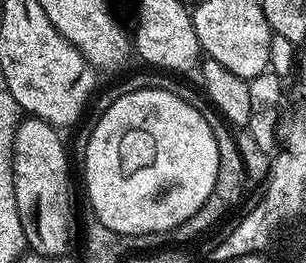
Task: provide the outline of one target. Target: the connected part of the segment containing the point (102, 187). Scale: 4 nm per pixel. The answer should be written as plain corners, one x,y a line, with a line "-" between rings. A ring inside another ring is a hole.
150,88
119,96
99,117
85,146
85,190
96,221
120,234
158,234
195,216
211,198
219,150
193,102

